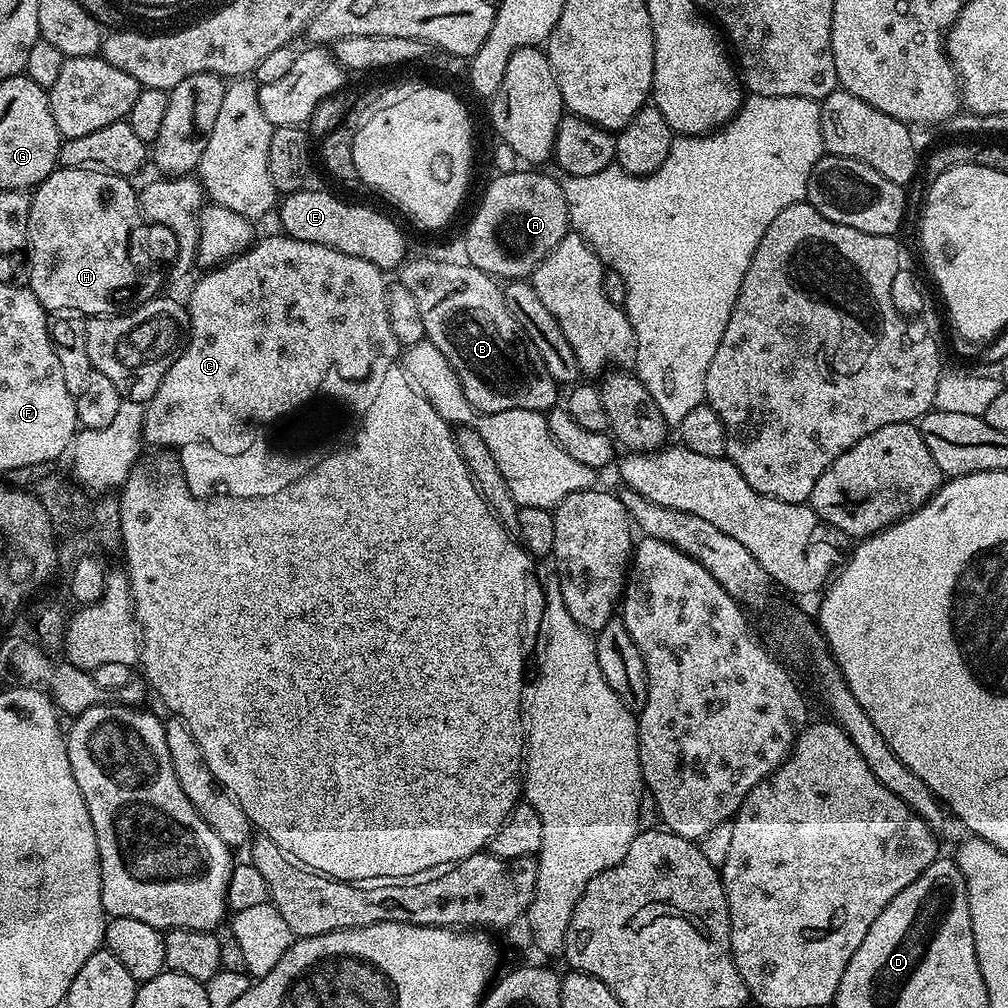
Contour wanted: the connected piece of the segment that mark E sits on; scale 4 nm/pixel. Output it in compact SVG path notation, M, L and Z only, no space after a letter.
M308 191L289 192L279 201L283 235L293 236L302 242L318 242L318 246L330 246L330 250L374 262L374 266L382 270L396 270L404 263L404 232L386 213L368 204L347 204L328 192Z

